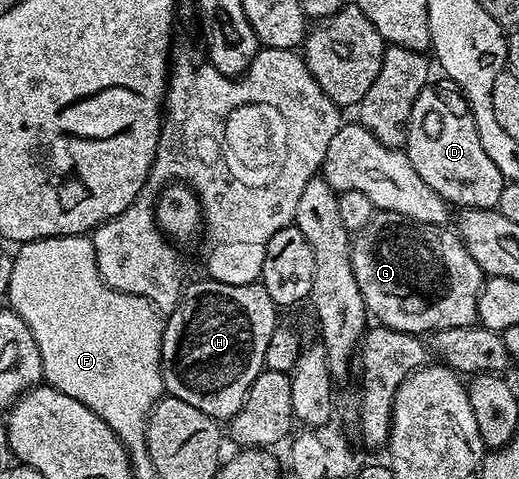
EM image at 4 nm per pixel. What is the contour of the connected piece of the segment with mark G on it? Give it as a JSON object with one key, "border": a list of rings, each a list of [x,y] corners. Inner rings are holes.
{"border":[[[380,211],[353,238],[352,269],[364,304],[377,324],[417,337],[477,322],[484,271],[470,257],[455,230],[419,223],[393,211]],[[428,287],[432,300],[428,303]]]}

